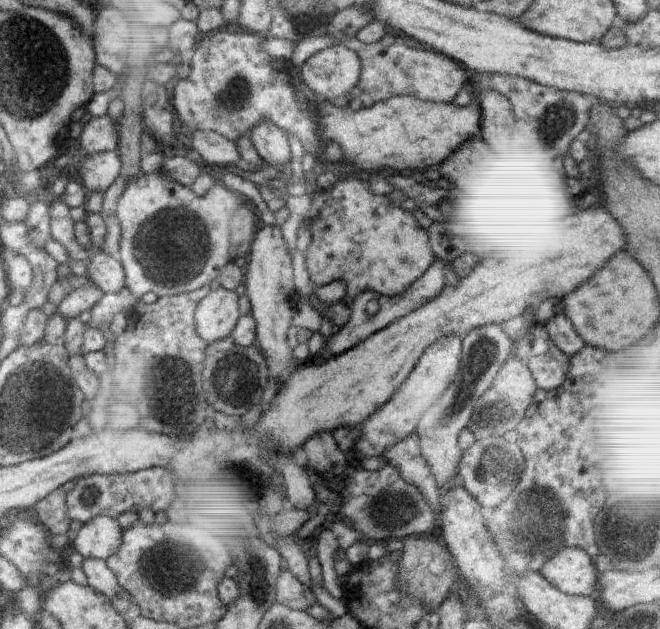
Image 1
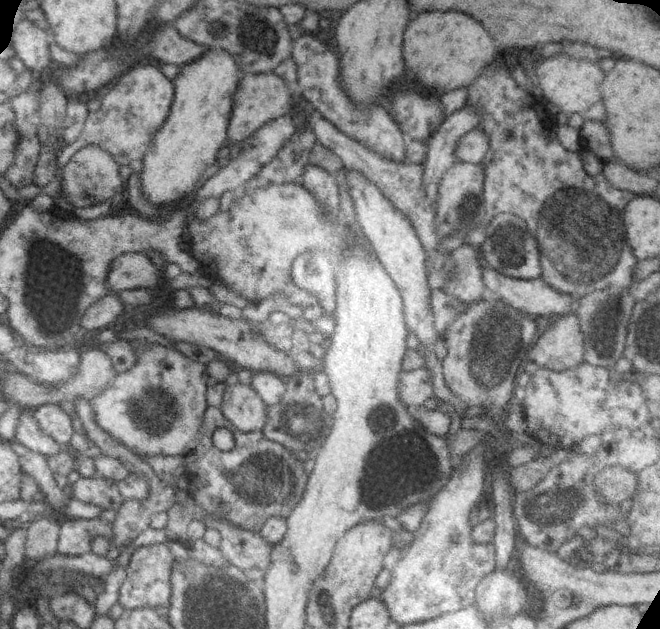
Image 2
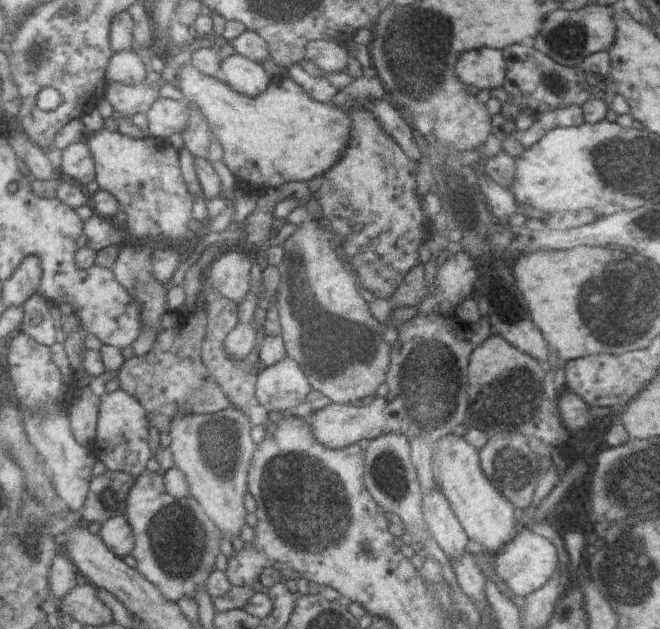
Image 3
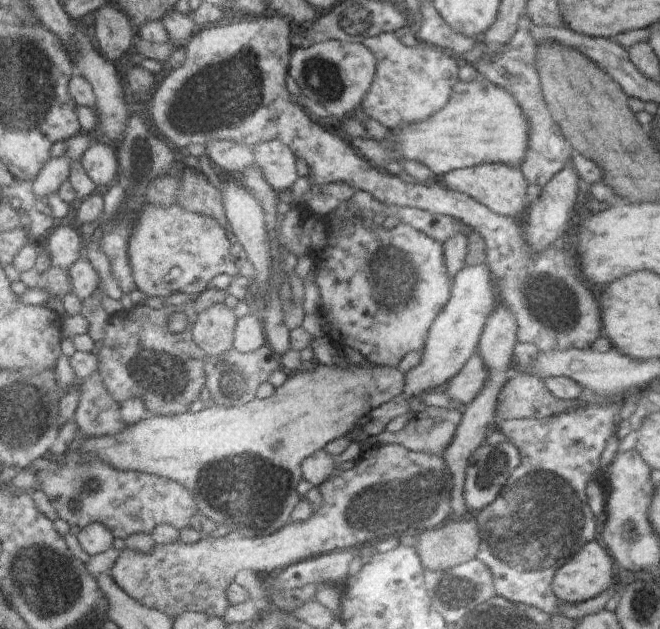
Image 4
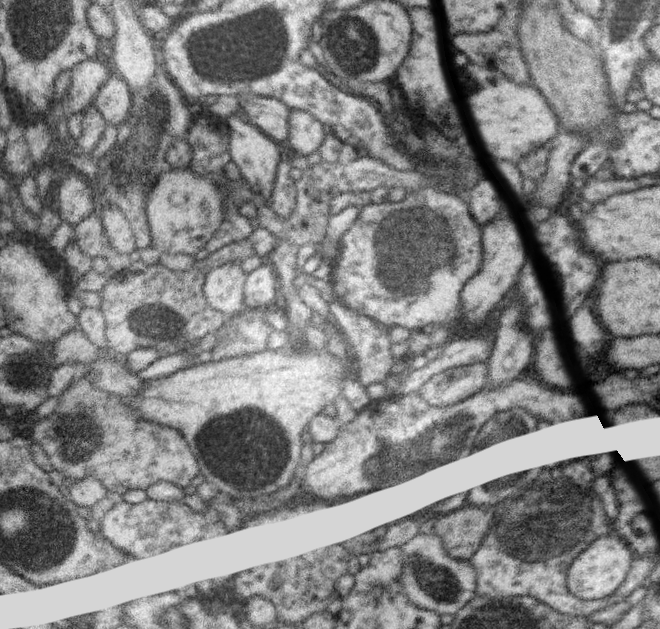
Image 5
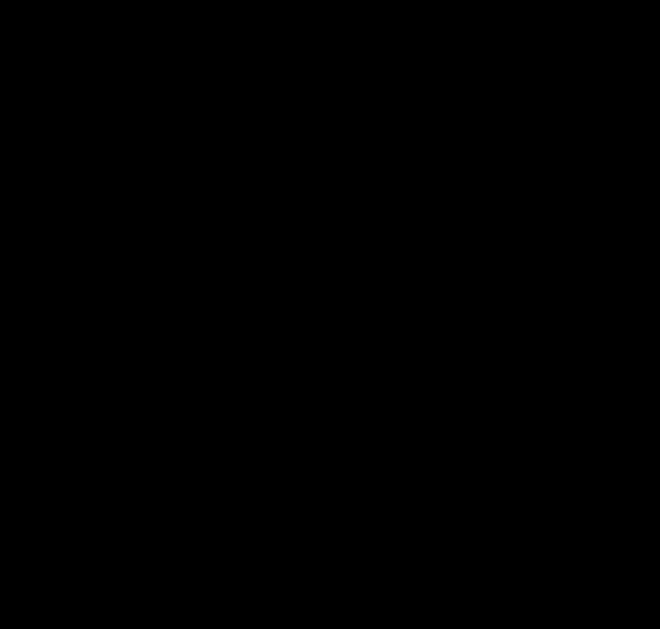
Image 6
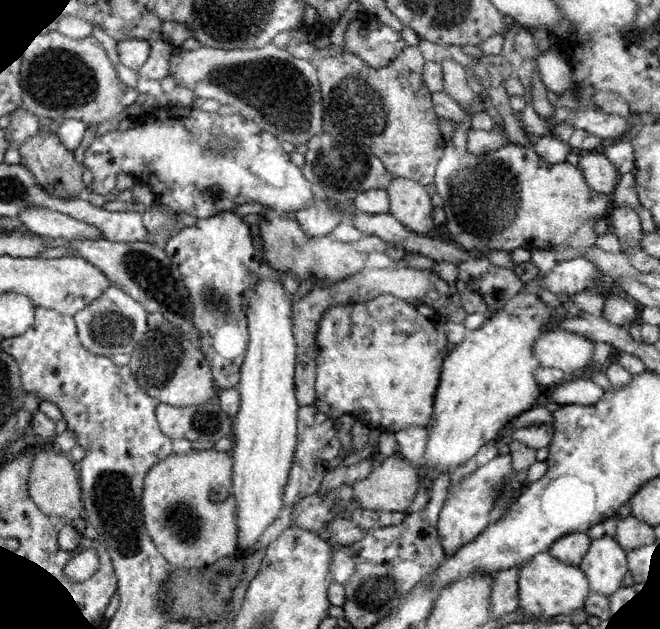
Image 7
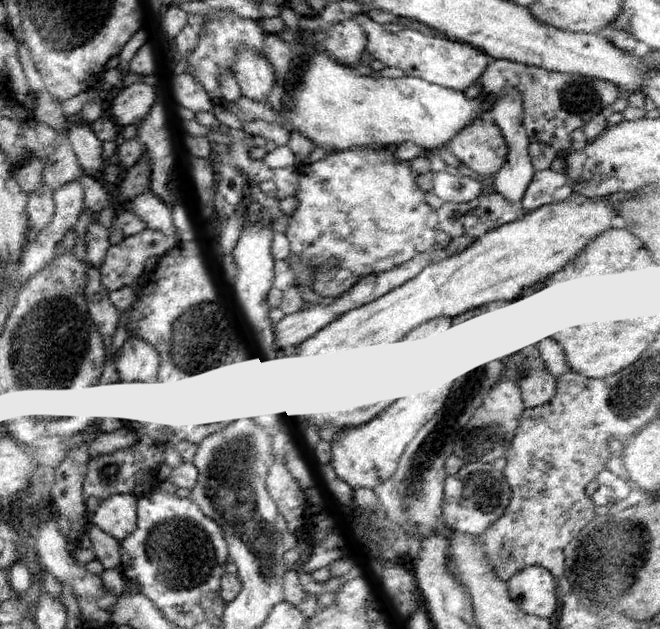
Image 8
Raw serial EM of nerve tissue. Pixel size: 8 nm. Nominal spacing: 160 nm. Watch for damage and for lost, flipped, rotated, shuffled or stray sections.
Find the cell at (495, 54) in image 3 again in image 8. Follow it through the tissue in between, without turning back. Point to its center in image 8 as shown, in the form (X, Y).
(455, 65)

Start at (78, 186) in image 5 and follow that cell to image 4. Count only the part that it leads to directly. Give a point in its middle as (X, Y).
(64, 246)

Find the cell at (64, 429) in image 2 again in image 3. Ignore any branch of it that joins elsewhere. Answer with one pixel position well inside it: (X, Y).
(77, 161)

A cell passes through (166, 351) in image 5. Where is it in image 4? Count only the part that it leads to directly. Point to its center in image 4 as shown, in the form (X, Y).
(139, 358)

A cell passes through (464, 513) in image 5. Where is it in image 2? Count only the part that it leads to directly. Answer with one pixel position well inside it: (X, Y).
(561, 346)

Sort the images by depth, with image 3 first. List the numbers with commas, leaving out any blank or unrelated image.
3, 7, 8, 1, 2, 4, 5

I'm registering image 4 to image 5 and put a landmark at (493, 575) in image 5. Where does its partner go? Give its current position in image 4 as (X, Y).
(492, 579)

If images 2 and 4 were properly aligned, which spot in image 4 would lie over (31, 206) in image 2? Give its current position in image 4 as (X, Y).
(278, 37)

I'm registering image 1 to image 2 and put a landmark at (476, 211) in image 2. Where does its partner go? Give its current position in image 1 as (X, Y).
(504, 420)

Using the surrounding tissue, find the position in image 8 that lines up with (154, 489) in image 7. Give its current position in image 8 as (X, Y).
(606, 365)

